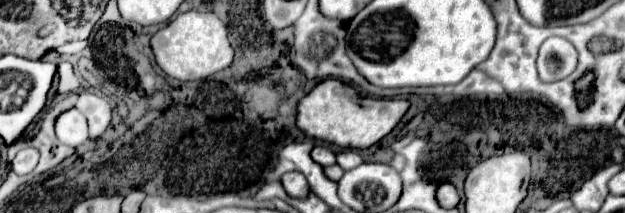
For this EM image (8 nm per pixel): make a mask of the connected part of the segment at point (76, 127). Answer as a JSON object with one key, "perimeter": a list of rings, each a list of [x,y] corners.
{"perimeter":[[[76,108],[62,112],[56,118],[56,136],[62,144],[74,146],[74,148],[84,144],[88,140],[88,126],[86,126],[84,114]]]}

